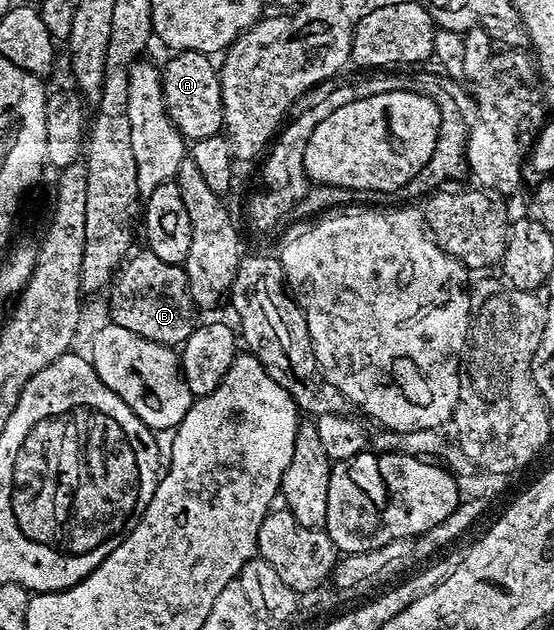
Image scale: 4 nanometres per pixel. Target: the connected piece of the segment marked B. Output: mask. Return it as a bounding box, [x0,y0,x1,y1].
[108,248,191,348]

